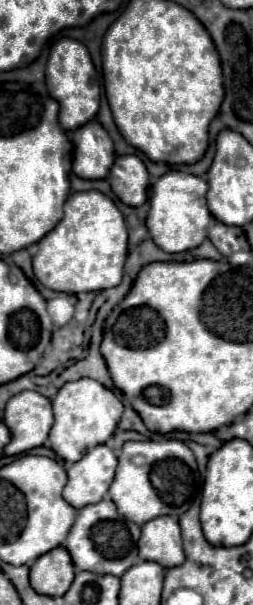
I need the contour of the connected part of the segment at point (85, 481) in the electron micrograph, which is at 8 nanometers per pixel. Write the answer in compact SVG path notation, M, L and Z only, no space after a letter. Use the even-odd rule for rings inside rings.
M106 444L92 448L82 460L68 468L68 482L64 486L64 500L74 508L84 508L100 502L114 480L116 454Z

